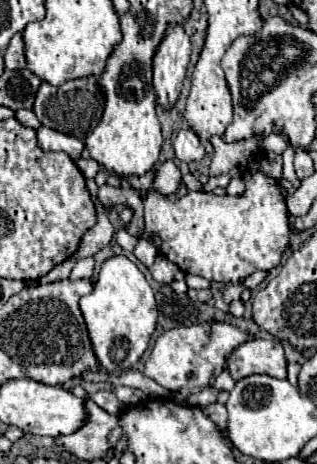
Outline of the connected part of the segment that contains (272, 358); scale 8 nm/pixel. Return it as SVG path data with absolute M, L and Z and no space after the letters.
M248 340L240 344L228 358L228 370L234 380L250 374L268 374L286 378L286 356L278 340Z

